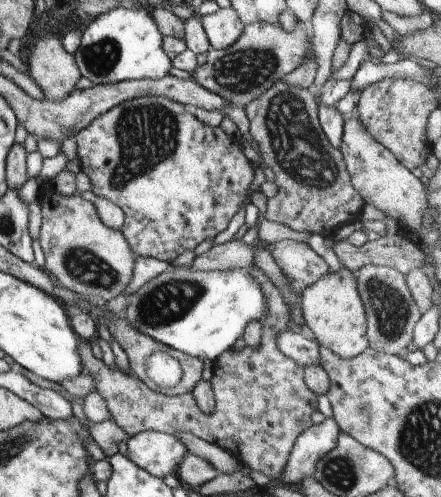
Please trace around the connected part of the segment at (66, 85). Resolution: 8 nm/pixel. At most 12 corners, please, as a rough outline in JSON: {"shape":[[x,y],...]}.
{"shape":[[39,30],[30,78],[47,100],[63,100],[80,72],[72,54]]}

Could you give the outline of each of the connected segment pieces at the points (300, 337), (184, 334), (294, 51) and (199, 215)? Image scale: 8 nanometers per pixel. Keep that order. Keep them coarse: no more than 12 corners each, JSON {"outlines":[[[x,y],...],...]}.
{"outlines":[[[304,332],[279,333],[276,347],[301,368],[319,364],[319,344]],[[170,266],[123,317],[210,366],[266,298],[247,268]],[[245,25],[190,76],[245,107],[306,59],[309,26]],[[120,102],[73,137],[135,256],[225,230],[254,168],[186,105]]]}

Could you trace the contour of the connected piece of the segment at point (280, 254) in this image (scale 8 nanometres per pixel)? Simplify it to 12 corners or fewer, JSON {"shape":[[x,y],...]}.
{"shape":[[302,239],[280,240],[270,255],[301,290],[328,273]]}

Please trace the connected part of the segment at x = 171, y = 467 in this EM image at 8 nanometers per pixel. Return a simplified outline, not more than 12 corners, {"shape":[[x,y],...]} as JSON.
{"shape":[[175,435],[129,437],[126,457],[161,480],[175,476],[184,452]]}

